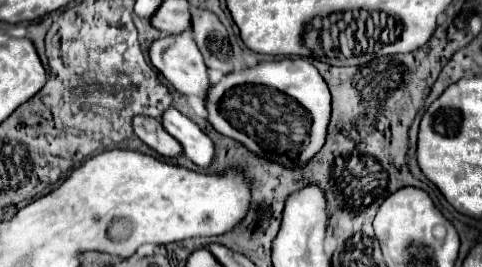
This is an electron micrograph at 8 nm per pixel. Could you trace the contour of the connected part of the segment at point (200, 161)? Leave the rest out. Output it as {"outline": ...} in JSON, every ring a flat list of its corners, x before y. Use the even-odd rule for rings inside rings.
{"outline":[[169,108,163,114,165,130,183,146,185,156,197,164,199,168,209,168,215,160,215,146,211,138,187,116,183,116,179,110]]}

